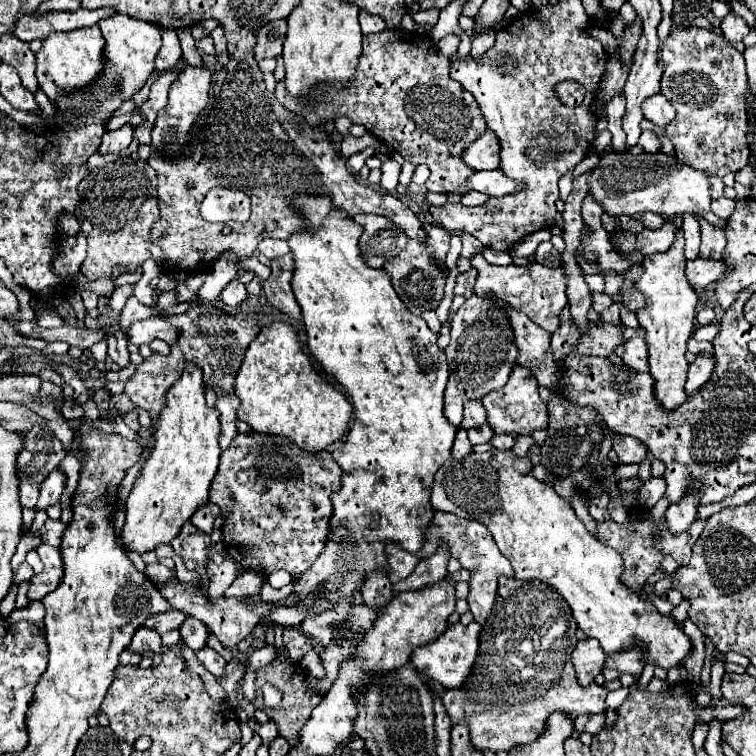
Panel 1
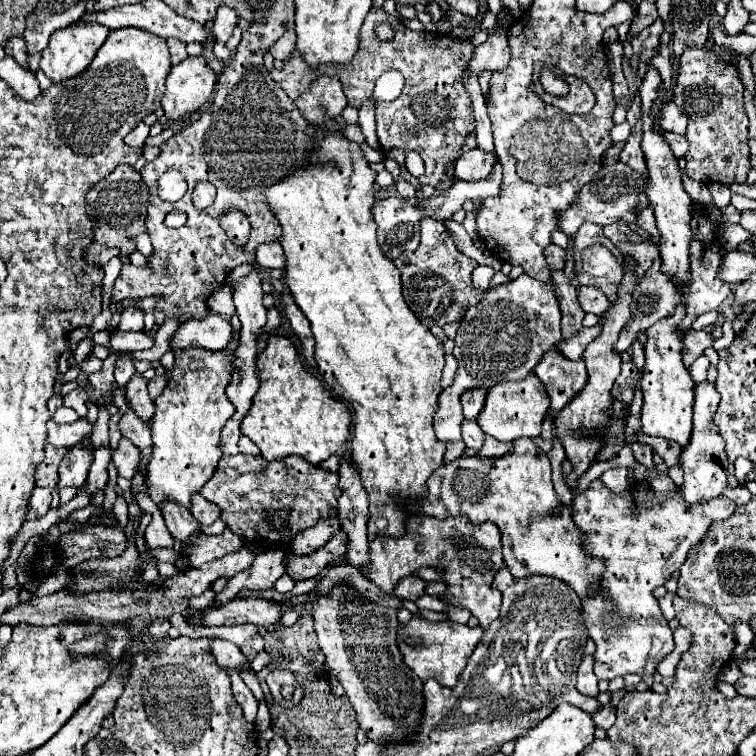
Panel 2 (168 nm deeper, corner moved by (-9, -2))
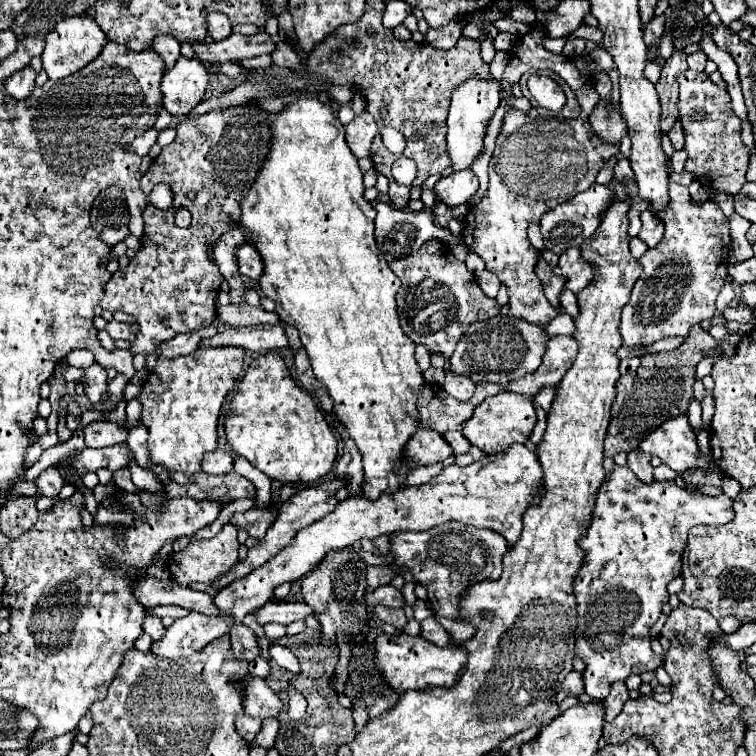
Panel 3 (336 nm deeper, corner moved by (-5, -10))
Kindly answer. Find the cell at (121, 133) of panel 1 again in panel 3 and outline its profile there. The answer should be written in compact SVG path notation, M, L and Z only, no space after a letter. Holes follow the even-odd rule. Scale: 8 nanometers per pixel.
M147 130L147 132L143 132L141 136L137 136L135 140L133 140L133 144L129 144L129 152L133 152L133 154L137 154L137 156L145 156L145 154L149 154L149 148L155 144L155 140L157 140L157 130Z

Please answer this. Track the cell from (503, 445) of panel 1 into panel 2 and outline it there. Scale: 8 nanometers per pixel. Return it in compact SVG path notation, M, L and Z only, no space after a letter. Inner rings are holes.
M485 438L485 444L477 450L477 456L487 456L487 458L497 458L501 454L505 454L509 450L509 444L493 440L493 438Z

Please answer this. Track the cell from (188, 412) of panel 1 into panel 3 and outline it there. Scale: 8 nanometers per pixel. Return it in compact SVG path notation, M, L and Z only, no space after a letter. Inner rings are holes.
M199 348L193 354L179 358L157 358L157 366L149 372L143 392L139 400L143 404L141 420L149 428L149 460L151 464L165 466L167 472L183 472L197 474L201 472L201 460L205 452L213 452L217 448L217 420L221 414L221 406L233 386L239 380L243 366L243 350L241 348Z

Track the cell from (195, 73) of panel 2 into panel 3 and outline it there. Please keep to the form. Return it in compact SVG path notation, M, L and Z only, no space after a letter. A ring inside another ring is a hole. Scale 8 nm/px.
M179 58L161 80L163 108L171 116L187 116L203 98L209 82L205 66L197 58Z

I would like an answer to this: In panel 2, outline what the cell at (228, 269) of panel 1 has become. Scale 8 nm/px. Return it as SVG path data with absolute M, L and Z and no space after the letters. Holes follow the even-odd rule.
M169 318L169 320L157 330L157 334L155 334L155 346L153 346L151 350L143 350L143 352L131 354L131 358L137 360L137 362L141 362L141 360L147 360L147 362L159 360L159 358L167 352L167 348L169 348L171 332L175 332L177 328L179 328L179 322L177 322L175 318Z

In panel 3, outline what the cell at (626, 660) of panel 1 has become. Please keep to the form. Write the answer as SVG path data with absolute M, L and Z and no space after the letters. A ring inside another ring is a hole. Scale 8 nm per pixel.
M615 466L613 474L603 480L595 496L591 524L585 536L577 540L577 544L585 550L585 558L573 582L579 614L579 624L575 632L575 652L587 664L587 668L583 670L583 680L587 684L585 692L589 696L605 698L613 682L627 680L631 674L641 676L643 672L653 672L657 666L661 666L661 656L657 656L651 650L649 632L661 614L661 606L669 598L667 584L681 572L681 558L687 534L697 524L723 526L729 520L733 520L731 504L733 500L725 494L713 498L699 492L687 492L675 482L655 482L647 486L641 480L637 480L637 476L633 476L633 472L627 466Z

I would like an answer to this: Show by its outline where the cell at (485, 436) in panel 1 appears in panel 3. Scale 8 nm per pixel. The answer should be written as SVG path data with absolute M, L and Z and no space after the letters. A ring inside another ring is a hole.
M445 432L445 440L453 446L453 454L457 456L457 454L465 454L465 452L469 452L469 440L465 438L465 434L463 432Z

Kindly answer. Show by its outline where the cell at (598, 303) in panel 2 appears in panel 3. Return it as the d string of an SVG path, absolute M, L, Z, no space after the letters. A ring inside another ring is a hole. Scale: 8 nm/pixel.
M563 290L563 292L561 292L561 308L563 308L571 318L577 316L577 312L579 312L579 308L577 308L577 296L575 296L571 290Z

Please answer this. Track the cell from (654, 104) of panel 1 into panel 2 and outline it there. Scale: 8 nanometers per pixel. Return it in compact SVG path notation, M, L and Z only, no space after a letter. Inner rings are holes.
M669 102L661 110L661 126L665 132L675 132L675 134L685 134L687 130L687 118L681 114L681 110Z

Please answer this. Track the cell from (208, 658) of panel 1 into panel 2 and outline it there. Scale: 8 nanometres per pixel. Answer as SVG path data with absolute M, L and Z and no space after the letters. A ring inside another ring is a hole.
M227 670L227 674L231 676L233 696L235 696L237 704L243 708L245 720L247 720L247 722L253 722L253 720L255 720L255 714L257 714L257 706L259 706L259 702L255 700L255 696L251 694L251 690L245 686L245 682L241 680L241 676L237 676L237 672L229 672L229 670Z

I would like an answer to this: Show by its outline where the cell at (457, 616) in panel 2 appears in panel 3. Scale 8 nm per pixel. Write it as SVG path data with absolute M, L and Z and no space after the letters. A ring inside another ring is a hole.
M429 616L421 622L421 636L427 640L433 640L437 646L447 646L451 642L449 632L433 616Z

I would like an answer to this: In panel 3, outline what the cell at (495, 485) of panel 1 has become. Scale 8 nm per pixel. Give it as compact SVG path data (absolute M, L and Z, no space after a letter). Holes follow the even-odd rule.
M513 444L505 452L491 454L481 462L473 462L471 466L447 466L439 476L421 486L401 488L393 494L381 494L377 500L347 498L339 502L339 506L327 514L325 518L313 522L311 526L297 532L293 542L285 546L277 556L255 568L241 580L225 586L217 592L215 604L219 606L219 616L207 618L201 612L189 612L185 618L177 618L161 640L153 644L153 652L157 656L177 660L187 658L193 652L201 650L209 642L229 634L235 622L241 622L245 614L259 610L265 602L273 598L273 590L283 582L295 582L307 576L313 566L317 566L327 552L343 550L355 544L361 538L377 538L391 532L403 530L427 530L435 526L447 524L447 520L459 520L467 526L489 528L501 534L509 546L513 546L521 534L521 516L531 506L535 496L543 496L543 468L537 460L537 454L531 452L523 444Z

